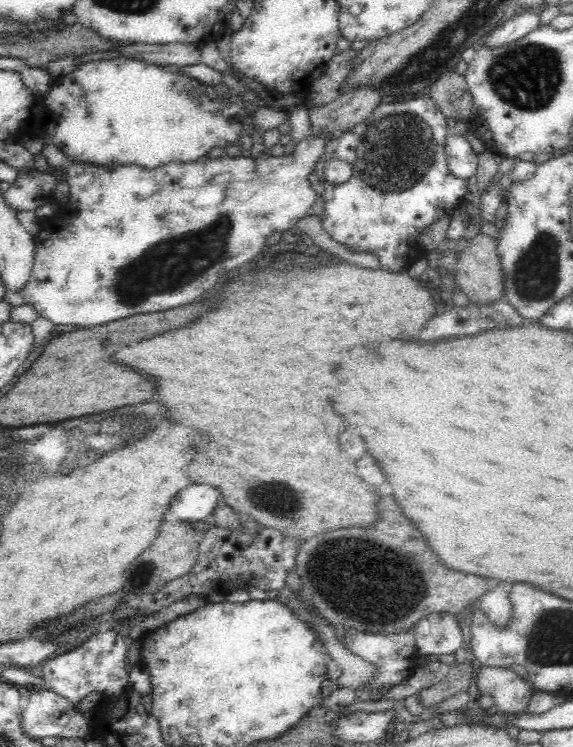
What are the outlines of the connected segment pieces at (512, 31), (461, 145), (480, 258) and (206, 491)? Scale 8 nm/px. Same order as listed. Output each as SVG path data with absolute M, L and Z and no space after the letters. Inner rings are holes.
M527 10L523 14L516 14L502 22L486 35L481 43L490 48L498 48L498 46L516 42L519 38L530 34L531 30L536 30L540 25L540 14L537 13L537 10Z
M449 134L445 140L447 165L456 178L468 179L478 172L478 153L464 135Z
M481 232L468 240L467 249L455 264L457 286L472 303L486 304L504 300L505 276L497 253L497 242L498 239L493 239Z
M188 486L172 500L170 512L176 514L180 523L209 522L218 506L220 492L212 486Z

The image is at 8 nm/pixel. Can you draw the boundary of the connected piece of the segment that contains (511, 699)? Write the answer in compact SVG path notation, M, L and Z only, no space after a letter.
M484 666L475 673L480 696L492 696L496 710L506 715L520 715L527 711L528 702L537 692L532 683L526 683L511 669Z

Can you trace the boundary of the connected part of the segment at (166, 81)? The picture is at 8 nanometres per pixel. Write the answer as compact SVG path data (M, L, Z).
M118 57L93 61L68 73L60 80L58 88L48 90L44 96L49 114L54 114L54 124L48 124L46 130L56 132L44 132L42 141L54 145L70 161L80 163L80 166L113 169L136 165L152 170L169 162L194 162L206 156L215 146L226 148L240 145L241 136L244 133L251 136L253 131L253 113L245 109L248 103L224 83L208 86L186 73L174 73L160 65Z

